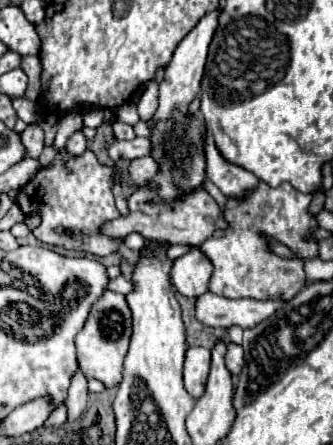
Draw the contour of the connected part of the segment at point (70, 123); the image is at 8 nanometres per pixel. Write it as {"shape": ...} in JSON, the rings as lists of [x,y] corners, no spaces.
{"shape":[[[66,114],[66,116],[62,116],[60,122],[58,122],[58,131],[54,139],[55,151],[62,152],[62,148],[64,148],[66,140],[68,140],[68,136],[72,136],[72,132],[78,132],[78,130],[82,130],[82,128],[84,128],[84,124],[82,124],[82,118],[80,118],[80,116],[76,116],[76,114]]]}

